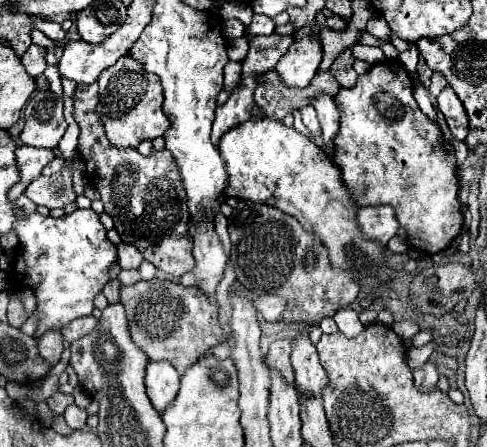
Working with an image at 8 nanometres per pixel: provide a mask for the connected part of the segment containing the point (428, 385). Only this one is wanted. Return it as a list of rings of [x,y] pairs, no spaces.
[[[428,361],[426,365],[418,367],[414,371],[414,383],[416,387],[422,391],[422,393],[430,393],[434,391],[436,383],[438,383],[438,371],[436,371],[436,365],[432,361]]]

